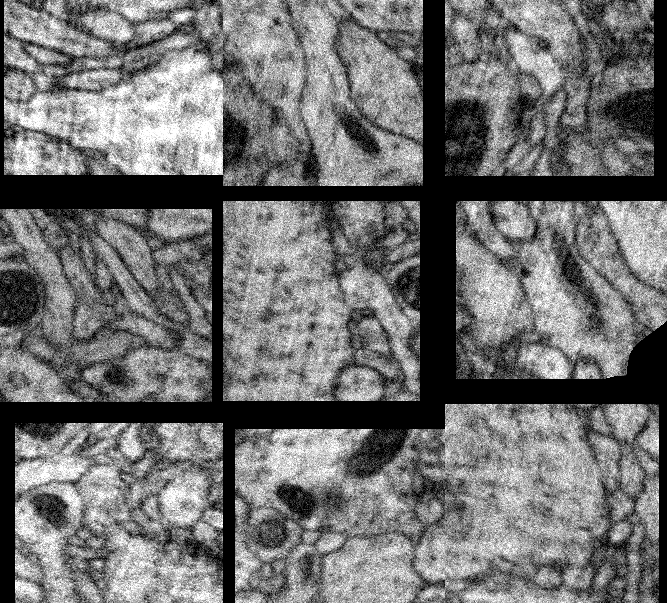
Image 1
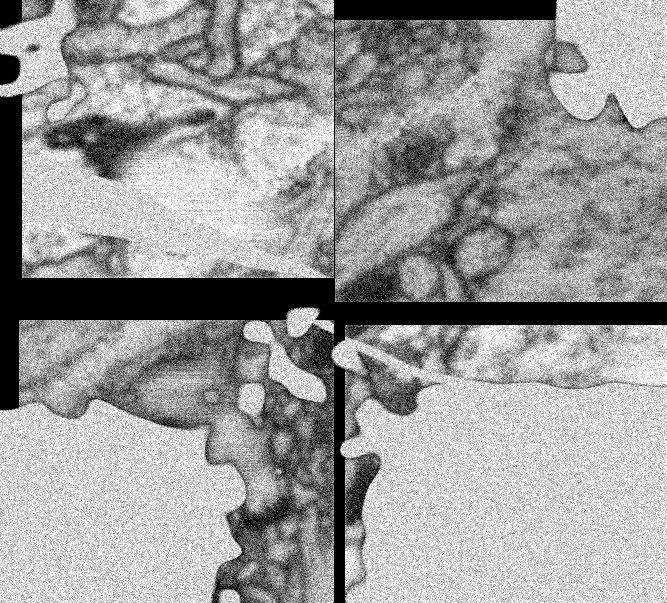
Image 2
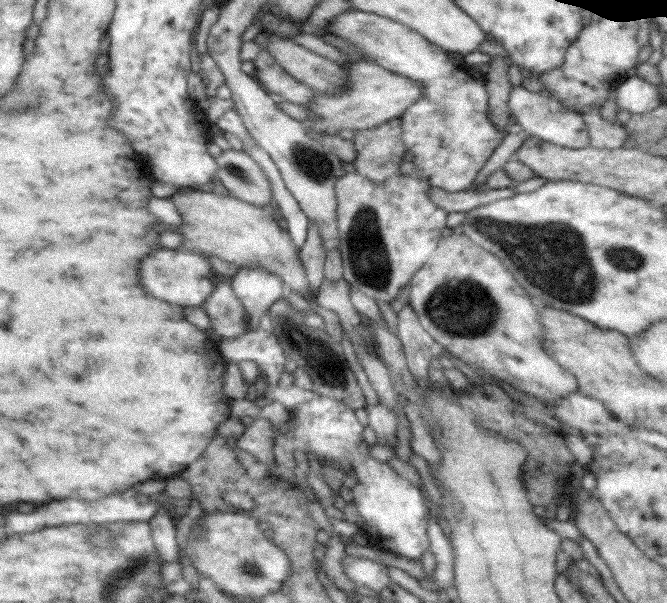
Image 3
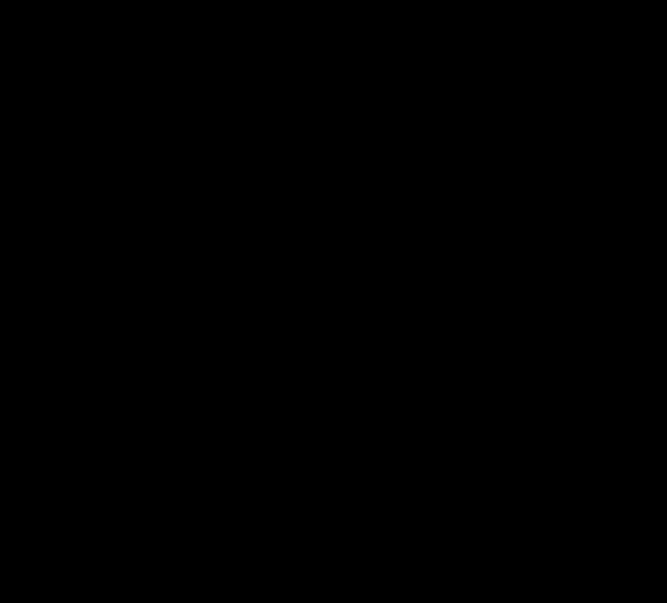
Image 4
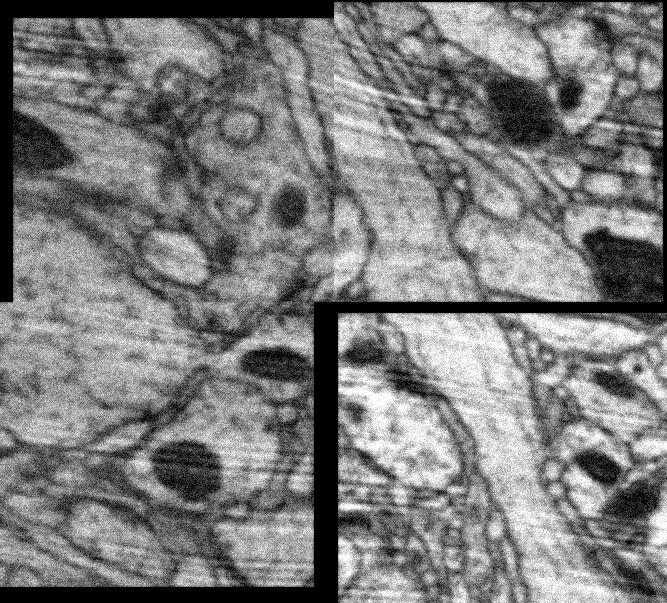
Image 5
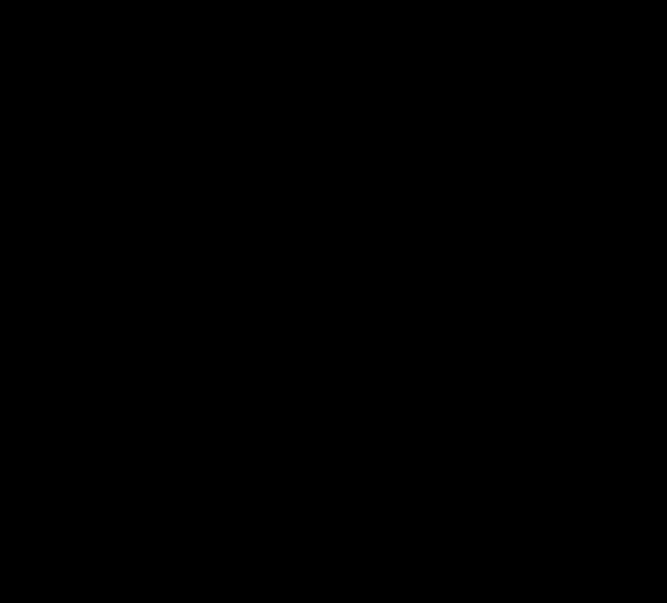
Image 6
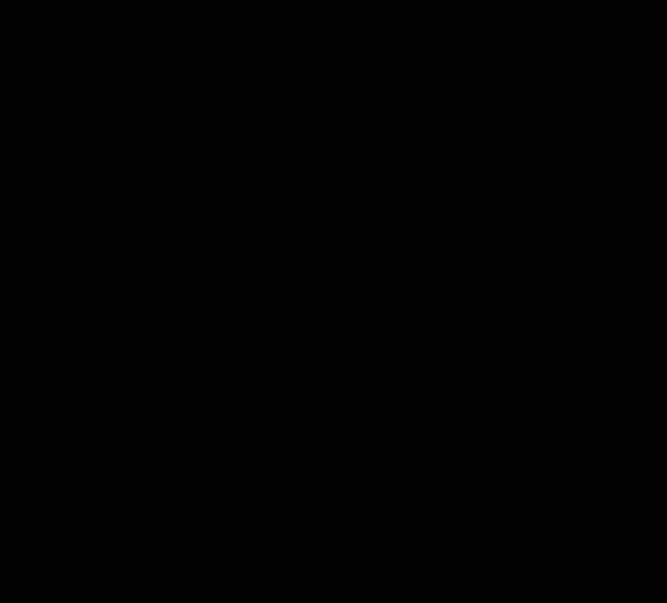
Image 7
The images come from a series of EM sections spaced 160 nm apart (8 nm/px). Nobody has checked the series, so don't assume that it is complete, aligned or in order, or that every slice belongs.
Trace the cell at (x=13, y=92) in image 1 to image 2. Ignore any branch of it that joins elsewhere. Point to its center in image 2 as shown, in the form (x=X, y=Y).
(x=218, y=34)

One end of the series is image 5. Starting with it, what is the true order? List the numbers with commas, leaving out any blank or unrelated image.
5, 3, 2, 1

